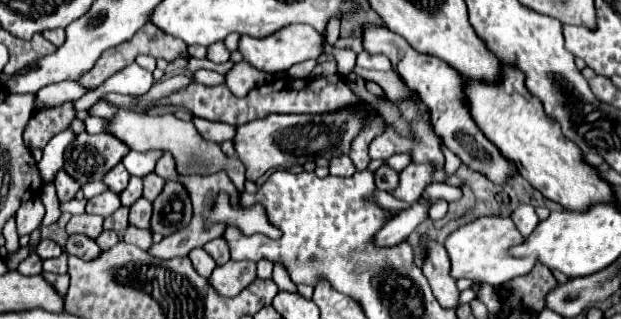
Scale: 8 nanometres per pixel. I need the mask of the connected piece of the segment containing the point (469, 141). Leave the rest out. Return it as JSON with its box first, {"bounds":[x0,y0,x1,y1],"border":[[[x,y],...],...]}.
{"bounds":[363,24,515,180],"border":[[[365,24],[363,26],[363,48],[369,54],[385,54],[391,60],[393,70],[401,76],[401,80],[421,96],[423,104],[427,104],[427,108],[431,112],[431,124],[433,124],[435,134],[439,138],[443,138],[445,146],[451,152],[455,152],[463,164],[467,164],[469,168],[473,168],[477,172],[483,172],[485,176],[491,176],[491,180],[503,180],[503,176],[507,176],[507,172],[515,172],[515,166],[501,156],[501,152],[495,148],[495,144],[491,144],[485,138],[485,134],[479,130],[479,126],[471,118],[469,108],[465,104],[463,90],[461,90],[463,78],[455,68],[451,68],[449,64],[445,64],[443,60],[439,60],[435,56],[419,54],[417,50],[413,50],[407,44],[407,40],[393,34],[385,26]]]}

